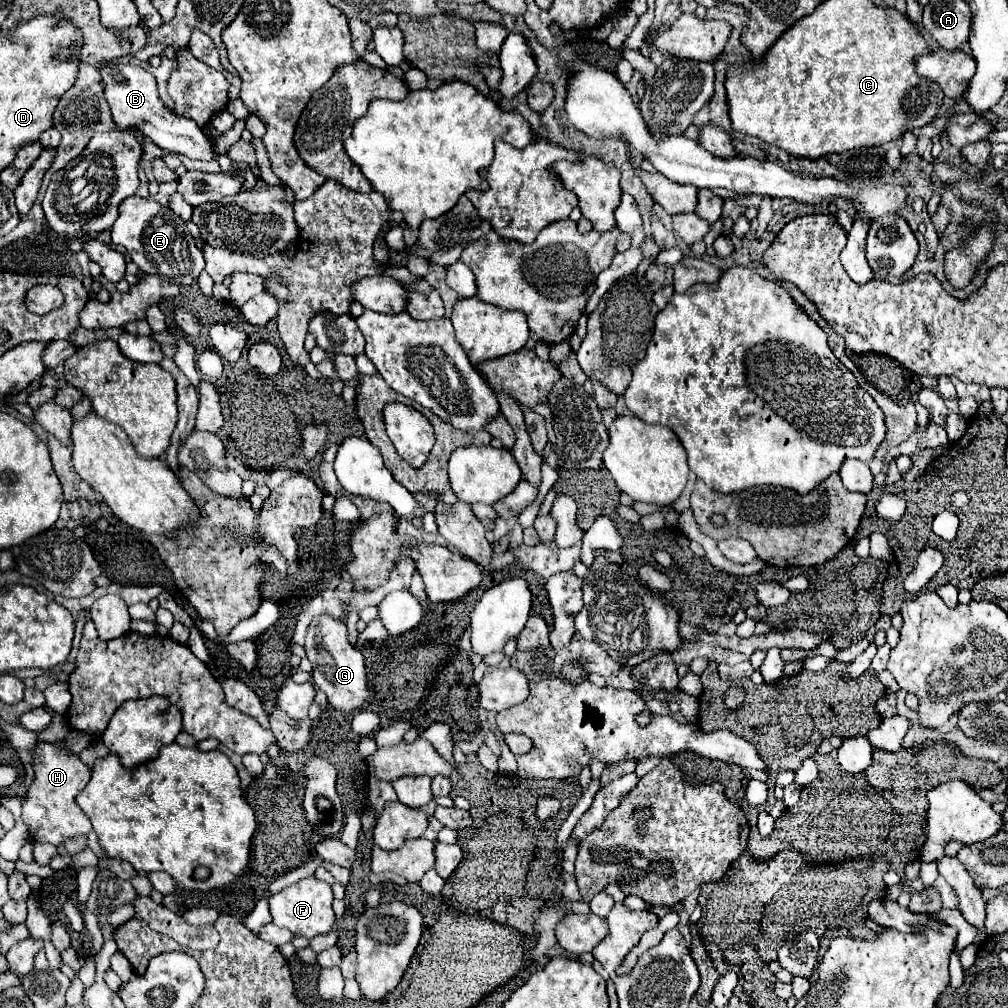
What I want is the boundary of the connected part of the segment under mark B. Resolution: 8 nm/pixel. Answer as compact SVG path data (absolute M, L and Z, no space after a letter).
M115 66L115 70L103 70L101 74L105 84L105 100L109 102L119 128L131 128L141 136L149 138L161 150L173 152L177 156L187 156L191 160L205 162L219 158L219 152L215 152L215 142L209 140L193 120L175 114L161 102L153 74L149 74L141 66Z

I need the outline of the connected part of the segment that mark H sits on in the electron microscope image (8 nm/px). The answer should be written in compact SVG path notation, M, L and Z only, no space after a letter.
M37 744L33 760L35 780L23 802L23 820L29 826L35 842L51 842L61 846L67 838L77 834L89 834L93 830L89 818L75 804L75 796L85 788L91 778L91 770L75 754L67 754L57 744Z

